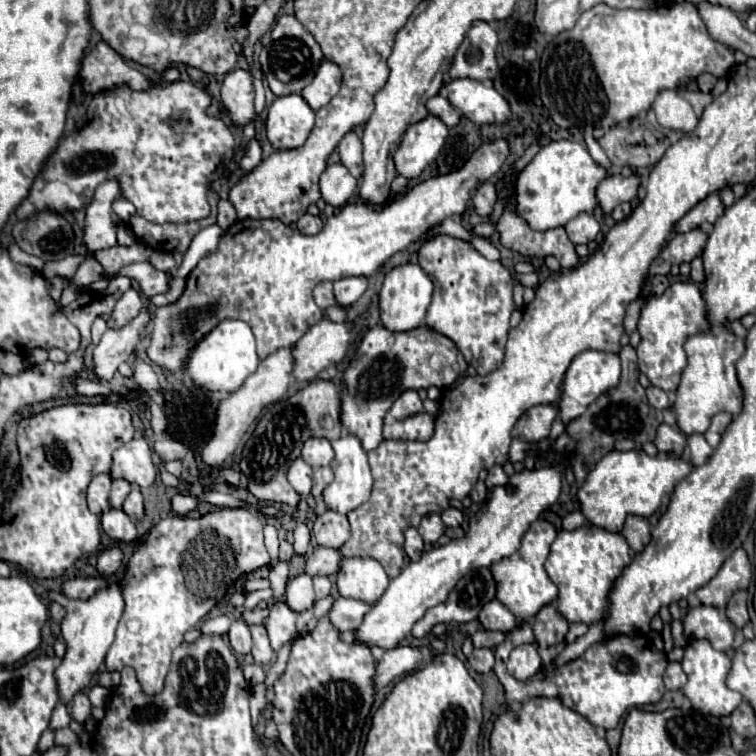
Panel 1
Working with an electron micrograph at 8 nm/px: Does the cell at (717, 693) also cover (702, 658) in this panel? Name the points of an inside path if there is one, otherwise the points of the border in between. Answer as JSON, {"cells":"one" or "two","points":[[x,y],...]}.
{"cells":"one","points":[[709,665]]}

